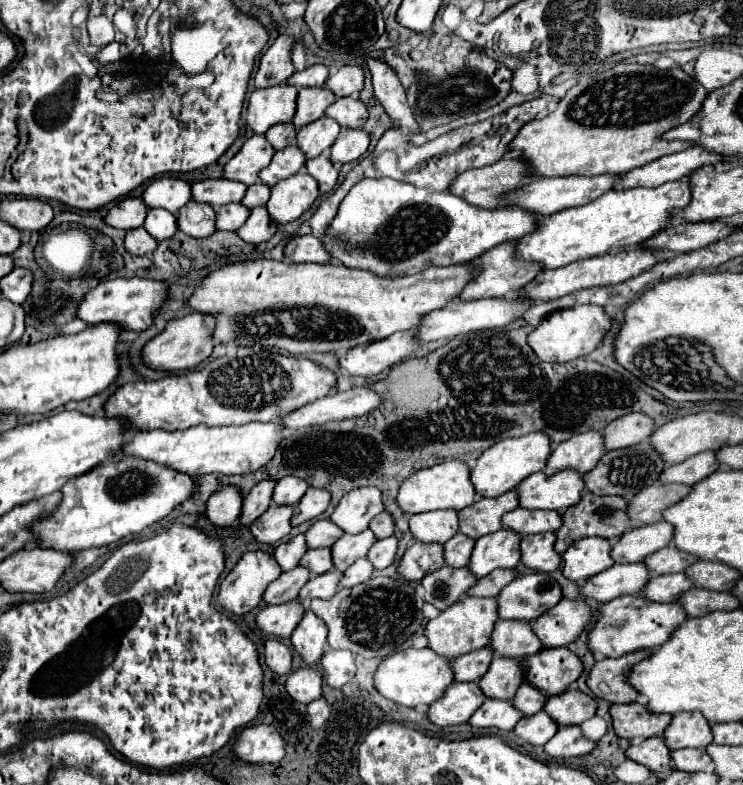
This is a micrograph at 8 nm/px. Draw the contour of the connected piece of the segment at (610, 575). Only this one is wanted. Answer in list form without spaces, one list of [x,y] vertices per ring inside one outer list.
[[[642,562],[636,564],[614,564],[600,574],[590,576],[580,592],[586,598],[594,598],[598,602],[610,602],[624,594],[638,594],[648,582],[650,574],[642,568]]]

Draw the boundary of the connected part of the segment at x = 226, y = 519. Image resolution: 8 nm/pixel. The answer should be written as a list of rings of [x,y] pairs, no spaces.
[[[220,486],[206,504],[206,518],[218,528],[228,528],[238,520],[240,508],[242,508],[240,488]]]

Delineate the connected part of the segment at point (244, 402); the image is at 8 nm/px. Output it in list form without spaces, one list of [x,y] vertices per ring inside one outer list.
[[[254,346],[238,348],[236,356],[220,356],[208,362],[204,368],[188,372],[188,374],[174,374],[154,382],[138,380],[124,384],[118,388],[110,400],[106,402],[106,412],[120,412],[120,416],[132,416],[136,420],[136,430],[186,430],[190,426],[206,424],[206,426],[240,426],[248,422],[272,422],[288,416],[290,412],[330,394],[336,390],[336,374],[326,366],[308,360],[308,358],[294,358],[280,354],[278,350],[264,350]]]

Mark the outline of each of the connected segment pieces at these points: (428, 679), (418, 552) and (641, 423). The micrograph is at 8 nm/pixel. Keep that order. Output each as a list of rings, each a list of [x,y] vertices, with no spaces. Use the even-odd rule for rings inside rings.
[[[406,648],[402,652],[396,652],[388,658],[384,658],[374,674],[374,686],[376,690],[386,698],[392,700],[394,704],[416,708],[416,706],[430,706],[436,702],[442,694],[444,688],[452,682],[452,670],[448,668],[450,660],[444,660],[442,656],[436,656],[430,648]]]
[[[414,542],[400,558],[396,572],[406,582],[420,582],[428,572],[434,572],[442,566],[444,566],[444,560],[442,560],[440,544]]]
[[[628,414],[612,420],[604,430],[604,448],[606,450],[618,450],[618,448],[628,448],[634,446],[642,440],[646,440],[654,430],[652,418],[644,414]]]

